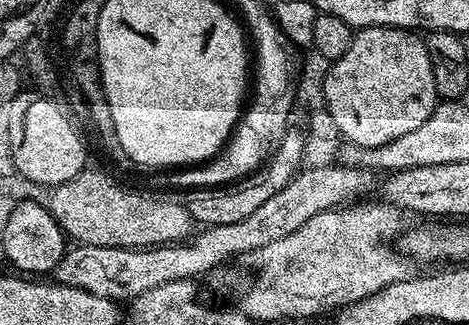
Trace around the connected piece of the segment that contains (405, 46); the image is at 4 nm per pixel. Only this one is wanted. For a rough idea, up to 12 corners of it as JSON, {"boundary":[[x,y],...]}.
{"boundary":[[361,28],[324,103],[347,143],[382,146],[438,103],[427,43]]}

